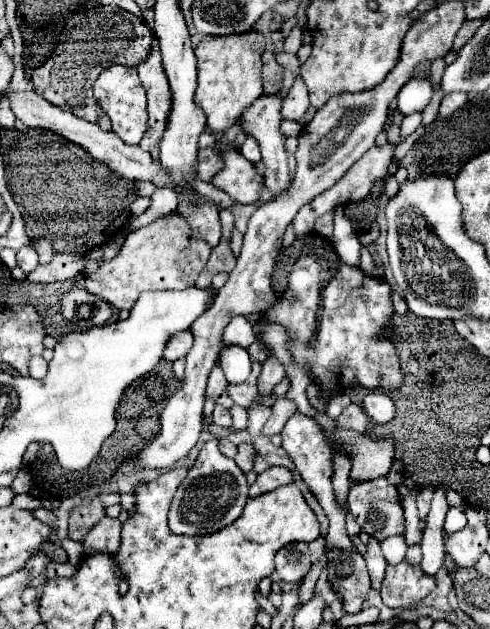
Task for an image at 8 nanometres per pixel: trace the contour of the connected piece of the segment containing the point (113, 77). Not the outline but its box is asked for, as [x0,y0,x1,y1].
[93,66,147,145]

